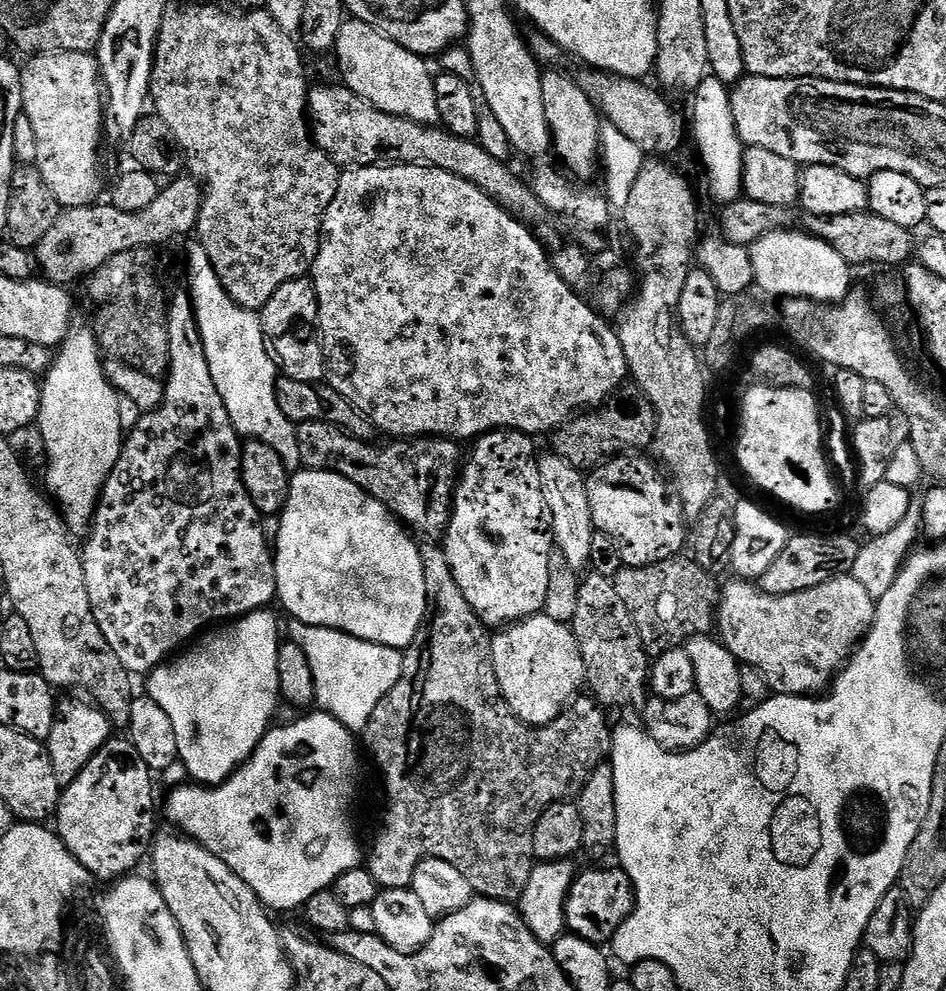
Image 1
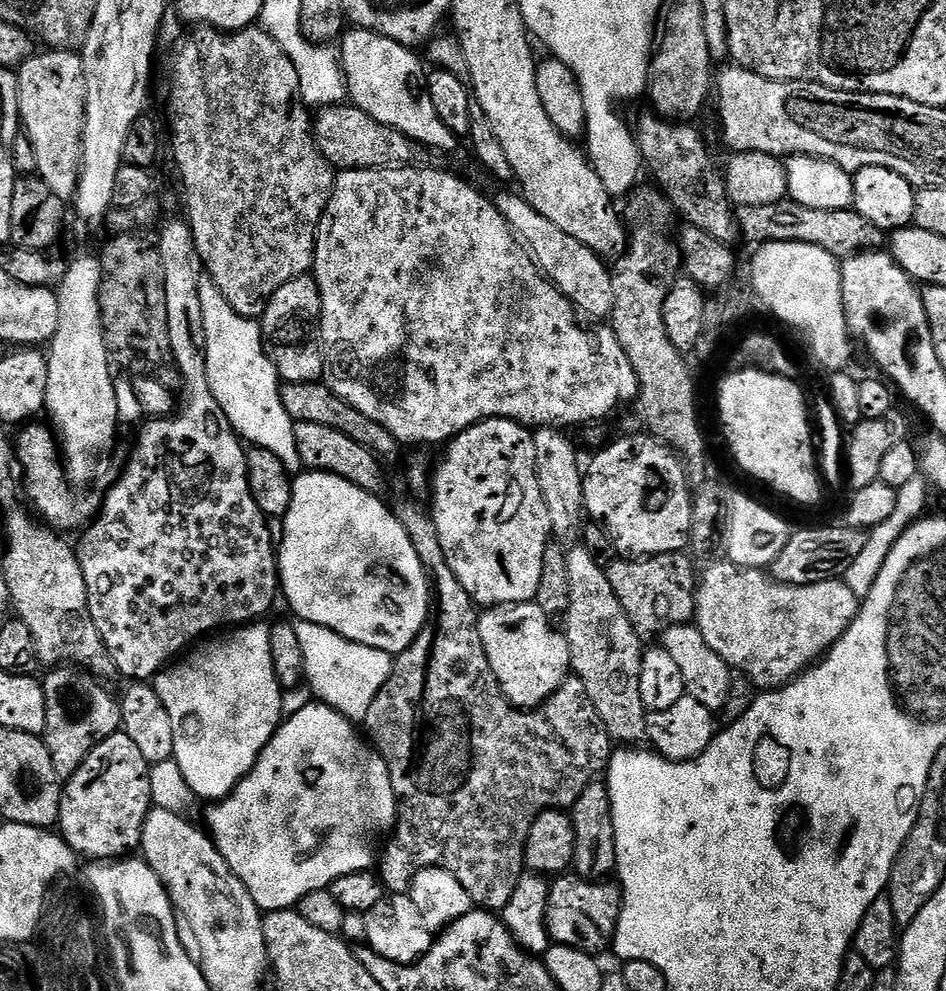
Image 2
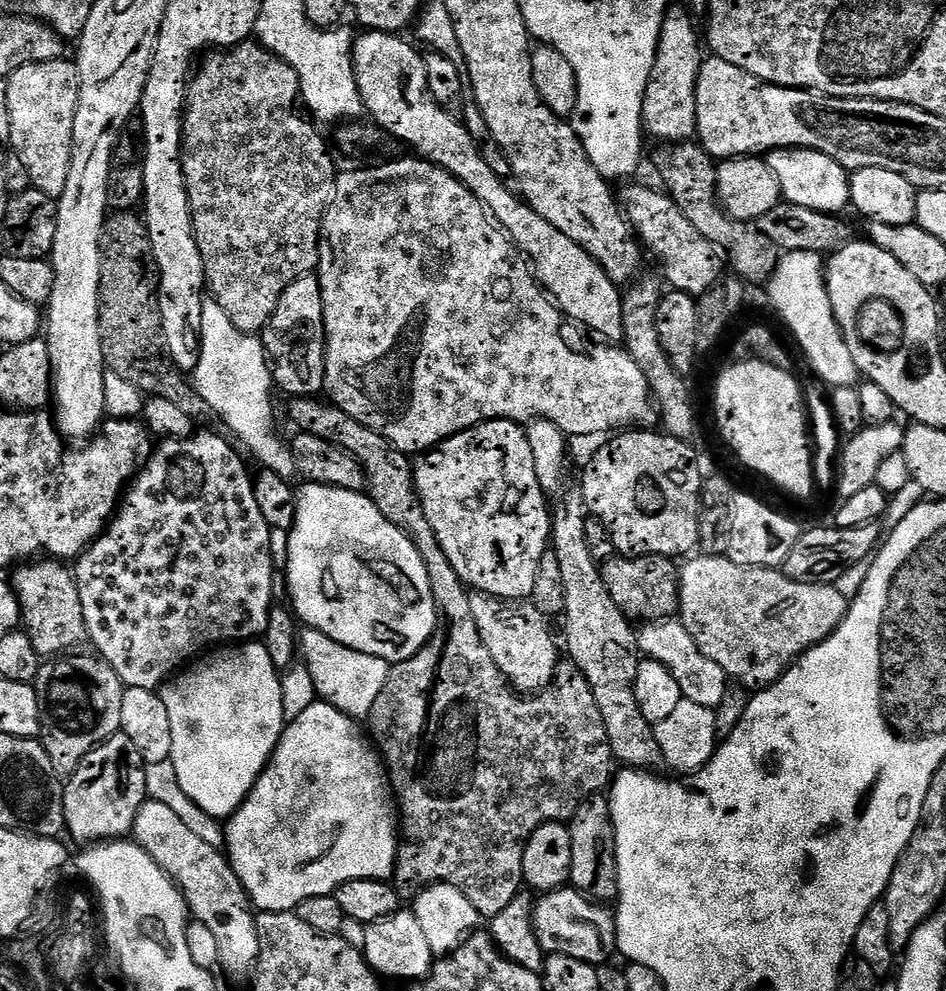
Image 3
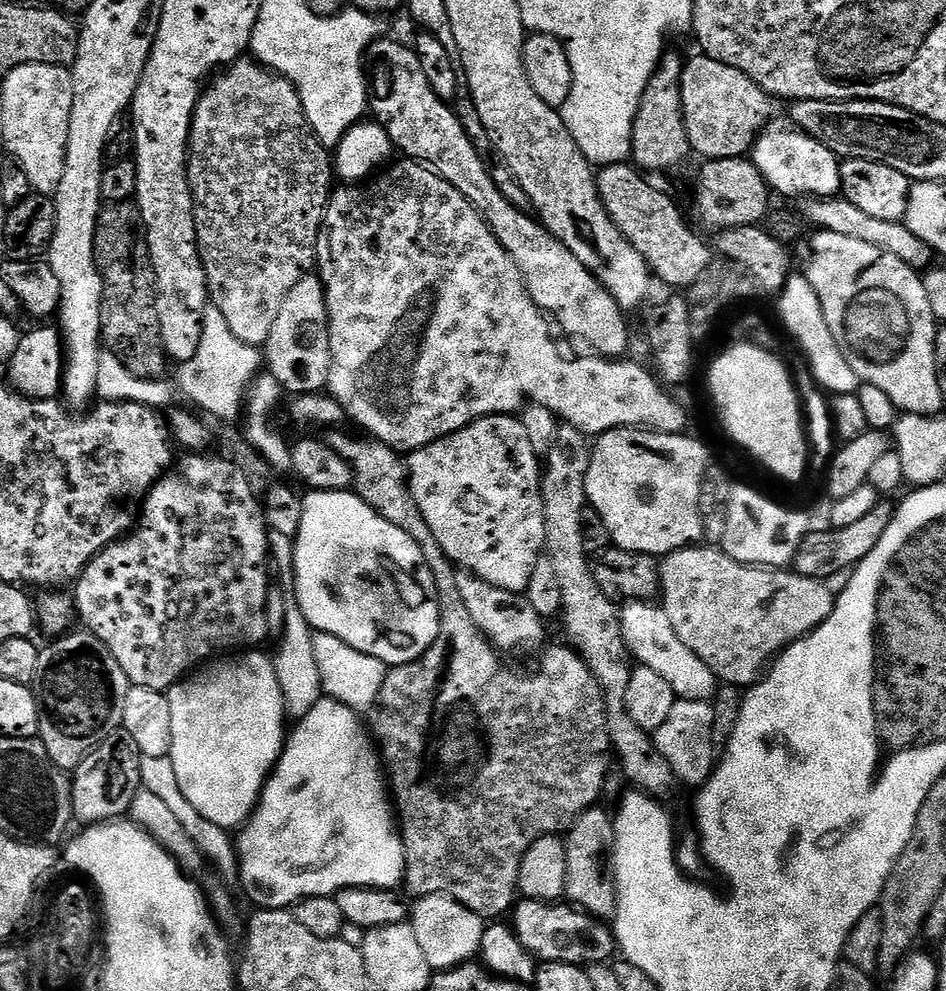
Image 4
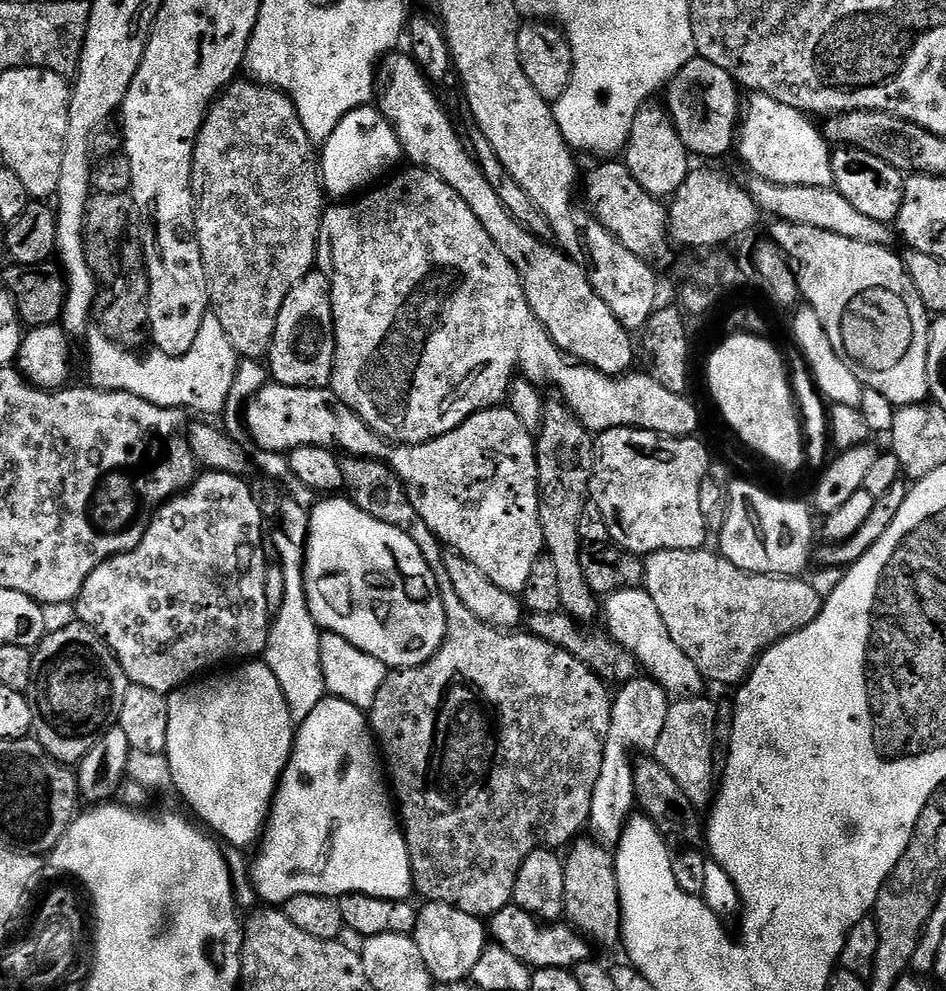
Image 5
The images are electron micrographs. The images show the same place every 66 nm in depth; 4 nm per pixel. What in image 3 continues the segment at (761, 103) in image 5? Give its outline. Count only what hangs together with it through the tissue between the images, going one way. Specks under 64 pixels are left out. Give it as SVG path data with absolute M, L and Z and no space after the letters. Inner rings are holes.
M777 148L767 153L766 159L780 183L780 195L787 203L829 214L843 213L843 208L849 207L850 172L834 162L834 158L809 148Z

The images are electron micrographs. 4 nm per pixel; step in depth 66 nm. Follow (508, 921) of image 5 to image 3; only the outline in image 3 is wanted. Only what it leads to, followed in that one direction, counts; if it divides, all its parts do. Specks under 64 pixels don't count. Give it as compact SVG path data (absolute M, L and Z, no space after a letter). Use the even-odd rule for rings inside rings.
M571 886L556 888L553 892L545 892L532 905L532 925L534 934L538 938L540 948L547 955L567 954L569 958L578 958L578 962L604 966L613 955L617 955L616 946L616 918L611 907L603 903L589 900L584 893Z

